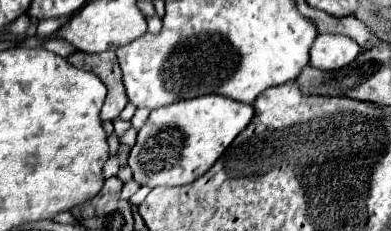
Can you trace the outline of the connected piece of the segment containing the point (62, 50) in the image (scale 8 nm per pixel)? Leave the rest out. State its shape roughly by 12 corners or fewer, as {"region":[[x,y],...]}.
{"region":[[48,40],[42,48],[58,54],[70,56],[76,48],[62,40]]}

